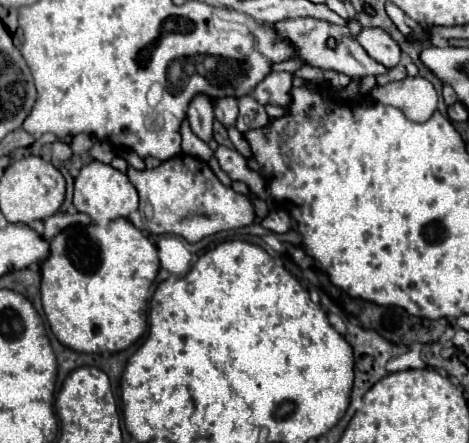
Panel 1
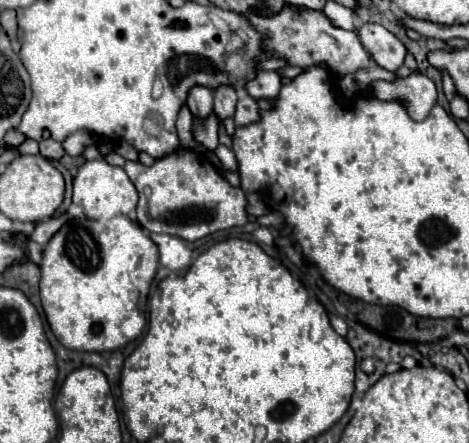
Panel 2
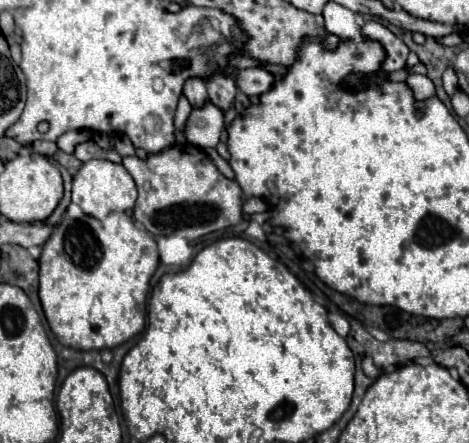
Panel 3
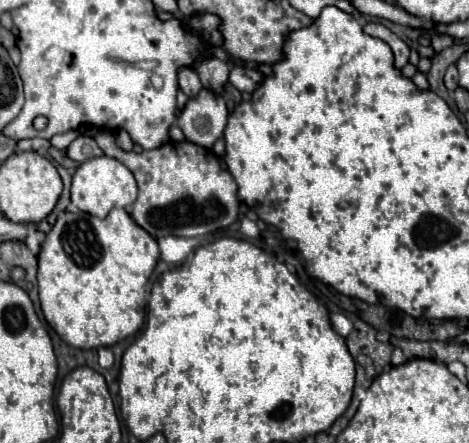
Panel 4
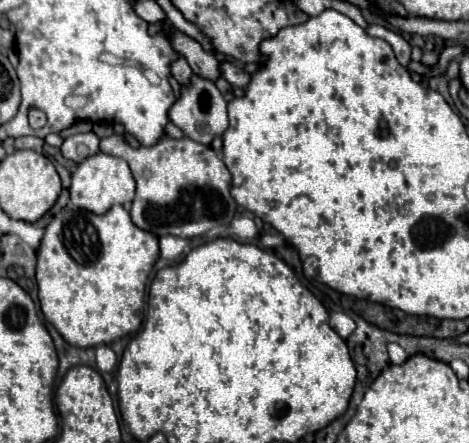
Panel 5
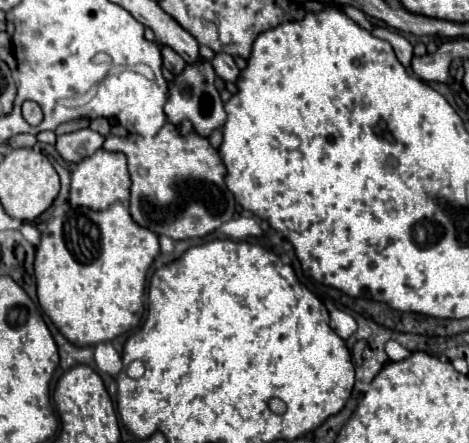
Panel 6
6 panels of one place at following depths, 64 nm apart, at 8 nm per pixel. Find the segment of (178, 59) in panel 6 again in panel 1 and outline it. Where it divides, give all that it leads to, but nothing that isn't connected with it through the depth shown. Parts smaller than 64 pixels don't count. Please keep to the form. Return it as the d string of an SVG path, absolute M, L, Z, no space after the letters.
M196 94L188 106L188 122L192 132L208 142L212 138L212 122L214 122L214 106L208 94Z

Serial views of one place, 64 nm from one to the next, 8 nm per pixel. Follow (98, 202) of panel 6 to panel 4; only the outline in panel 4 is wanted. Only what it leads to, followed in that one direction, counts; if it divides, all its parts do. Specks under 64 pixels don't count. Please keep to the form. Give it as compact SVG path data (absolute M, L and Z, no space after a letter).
M98 156L92 160L86 160L84 164L78 166L76 174L72 176L72 202L82 210L92 216L104 218L114 206L118 208L130 208L136 200L136 180L132 172L120 160L110 158L110 156Z

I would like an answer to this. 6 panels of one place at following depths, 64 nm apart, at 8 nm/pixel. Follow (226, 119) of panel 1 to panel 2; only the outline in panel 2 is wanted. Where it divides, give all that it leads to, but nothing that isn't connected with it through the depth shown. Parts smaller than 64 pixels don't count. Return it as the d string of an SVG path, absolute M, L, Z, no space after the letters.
M220 86L212 90L214 94L214 112L220 120L234 116L234 108L236 108L236 90L232 86Z

